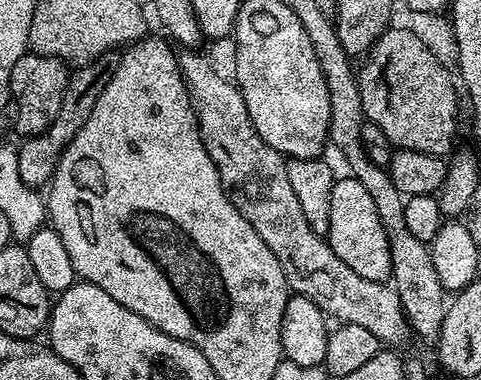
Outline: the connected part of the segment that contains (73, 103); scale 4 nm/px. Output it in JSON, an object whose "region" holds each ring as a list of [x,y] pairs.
{"region":[[[107,53],[100,56],[95,63],[87,63],[84,67],[70,71],[70,80],[64,89],[60,110],[48,125],[48,129],[41,131],[39,135],[23,138],[21,140],[22,147],[17,148],[20,181],[24,181],[27,187],[42,189],[49,184],[58,164],[58,158],[62,156],[64,149],[72,141],[72,137],[76,137],[76,133],[80,133],[80,129],[84,129],[84,121],[88,121],[88,116],[96,106],[96,101],[100,101],[100,93],[104,93],[115,66],[115,56]]]}

